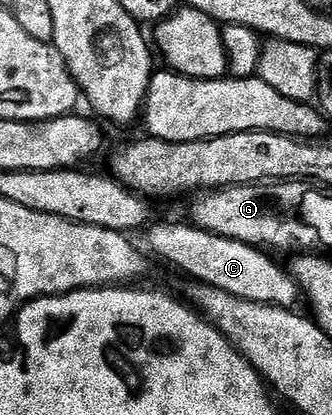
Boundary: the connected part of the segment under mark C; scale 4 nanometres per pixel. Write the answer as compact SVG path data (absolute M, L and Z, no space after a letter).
M160 221L149 224L148 245L168 265L181 269L193 282L210 287L218 287L218 291L230 291L232 297L246 299L263 305L276 305L280 309L295 310L296 300L301 300L300 286L287 268L284 269L276 261L271 261L263 248L247 245L238 239L223 237L196 225L185 223L178 225L172 221Z

